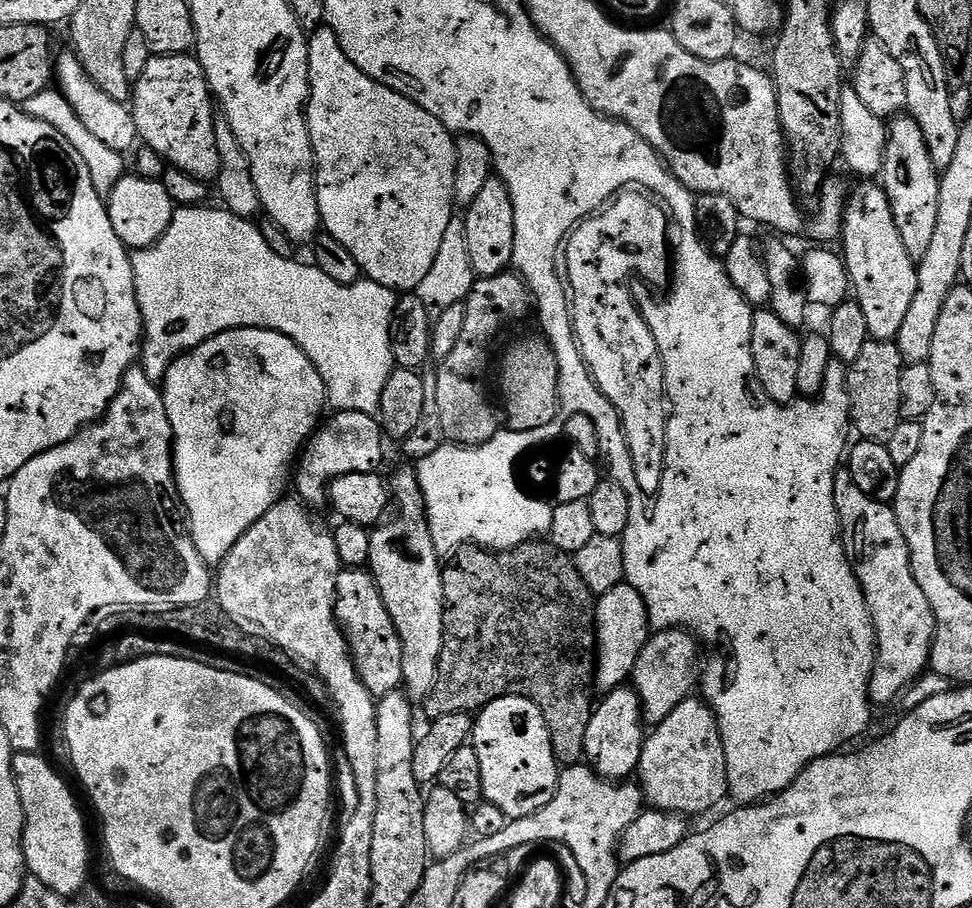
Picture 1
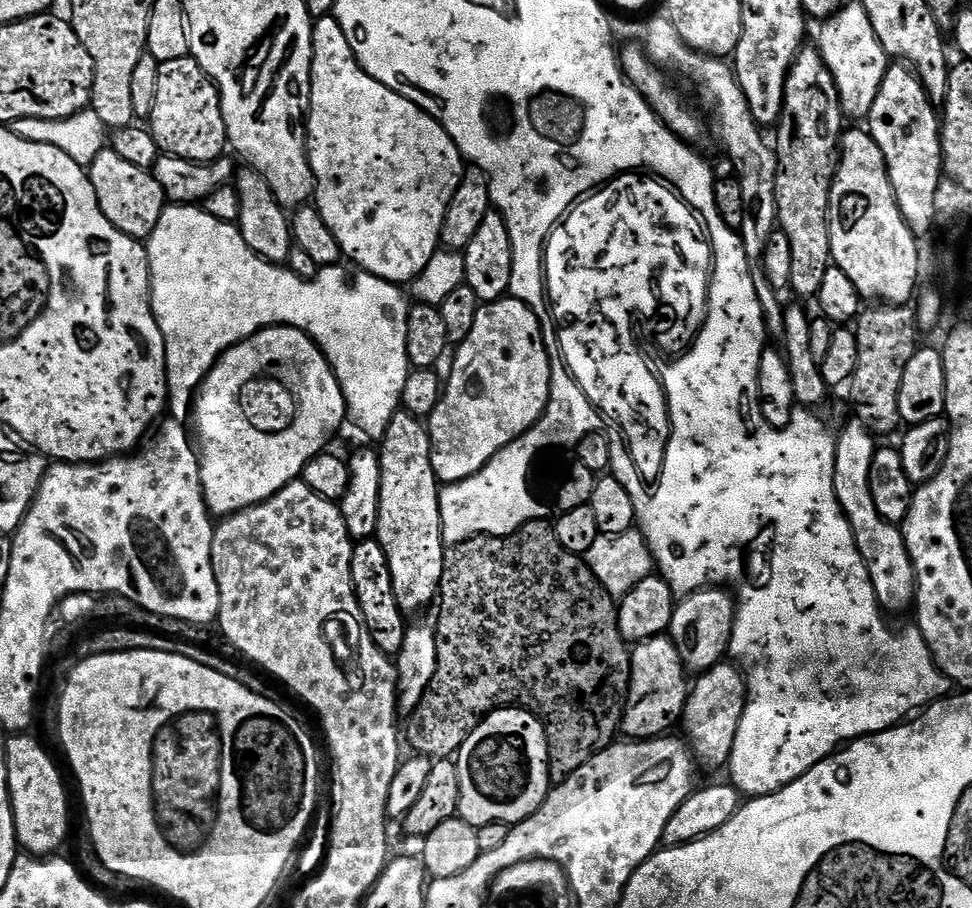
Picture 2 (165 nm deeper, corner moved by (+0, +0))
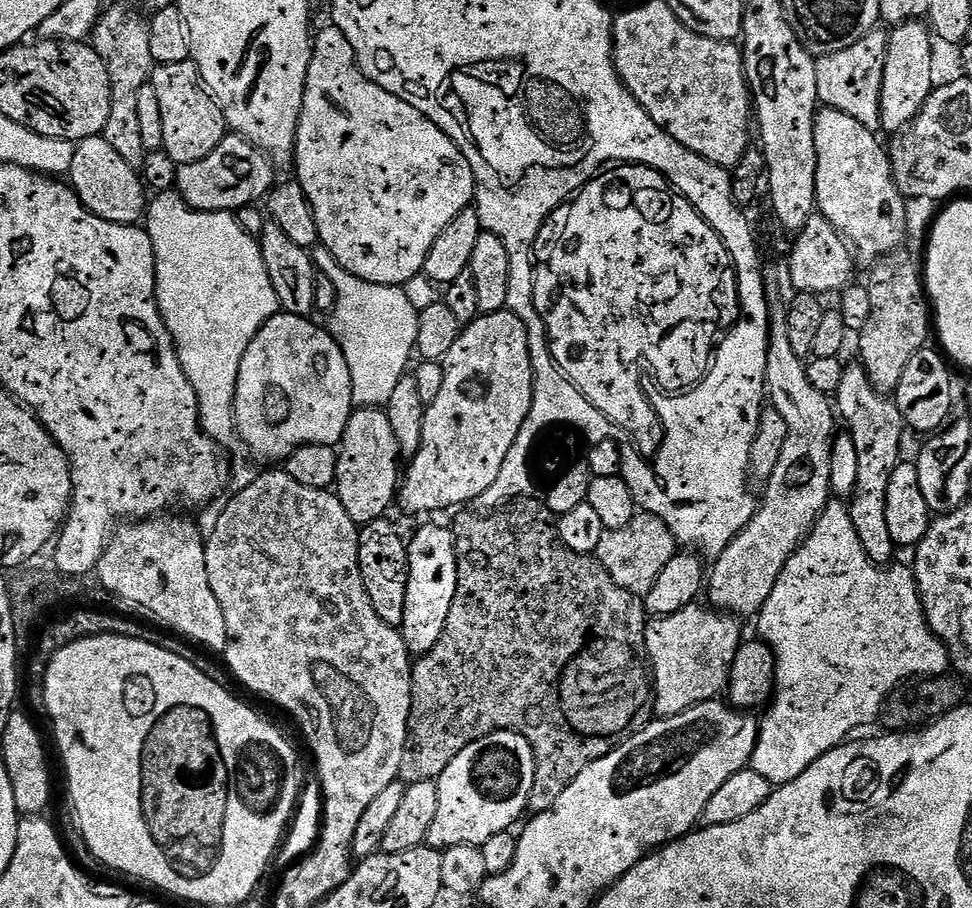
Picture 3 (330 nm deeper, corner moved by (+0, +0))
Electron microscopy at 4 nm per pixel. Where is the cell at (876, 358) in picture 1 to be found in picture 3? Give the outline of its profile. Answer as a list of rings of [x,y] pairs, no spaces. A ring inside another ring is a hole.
[[[888,258],[877,263],[873,267],[877,268],[869,274],[866,280],[870,298],[870,314],[865,328],[858,333],[858,339],[860,339],[859,363],[863,364],[867,370],[874,390],[886,397],[891,397],[895,393],[898,382],[902,382],[902,374],[906,371],[910,358],[914,358],[914,354],[918,354],[918,350],[922,350],[929,343],[928,332],[930,336],[930,324],[928,328],[930,301],[926,295],[921,269],[917,265],[915,268],[912,264],[899,264],[898,261],[892,259],[896,258]]]

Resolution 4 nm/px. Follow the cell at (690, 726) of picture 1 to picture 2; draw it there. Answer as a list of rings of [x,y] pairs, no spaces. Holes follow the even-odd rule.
[[[721,662],[715,664],[709,672],[699,673],[699,675],[695,677],[688,694],[688,701],[684,707],[682,729],[684,728],[685,733],[683,732],[683,735],[686,737],[695,759],[699,761],[699,763],[701,760],[708,768],[720,769],[723,769],[725,765],[727,765],[734,750],[734,738],[738,734],[738,722],[742,722],[742,714],[747,704],[748,685],[744,682],[743,672],[736,667],[735,663]]]

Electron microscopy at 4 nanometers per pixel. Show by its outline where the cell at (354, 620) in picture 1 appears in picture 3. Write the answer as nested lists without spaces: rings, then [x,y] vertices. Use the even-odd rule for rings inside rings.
[[[385,518],[382,520],[375,520],[369,524],[363,525],[360,528],[360,537],[358,538],[358,566],[362,574],[362,586],[366,586],[366,594],[370,594],[370,606],[374,606],[374,614],[378,614],[378,618],[382,618],[382,622],[386,622],[386,626],[395,628],[397,630],[404,627],[404,615],[406,614],[406,586],[408,585],[408,545],[405,537],[400,537],[400,532],[391,524],[391,519]]]

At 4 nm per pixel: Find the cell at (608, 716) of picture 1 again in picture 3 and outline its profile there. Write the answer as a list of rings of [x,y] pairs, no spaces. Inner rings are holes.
[[[700,602],[678,610],[678,614],[647,621],[644,633],[657,717],[682,714],[708,700],[717,699],[727,689],[728,675],[742,643],[740,624],[737,617],[721,614]]]

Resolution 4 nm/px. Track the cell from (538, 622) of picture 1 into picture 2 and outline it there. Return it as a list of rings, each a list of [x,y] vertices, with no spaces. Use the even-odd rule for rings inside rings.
[[[547,519],[532,520],[508,536],[472,536],[460,544],[451,545],[444,553],[444,569],[438,593],[439,604],[440,617],[434,620],[436,645],[438,646],[438,670],[434,670],[434,682],[430,682],[422,702],[406,720],[408,724],[406,744],[407,747],[408,744],[412,747],[411,751],[415,755],[429,758],[455,757],[460,751],[461,741],[459,739],[448,740],[448,723],[465,724],[465,729],[471,730],[478,727],[484,721],[484,717],[495,712],[496,709],[509,706],[525,708],[544,723],[544,733],[548,739],[548,775],[553,785],[560,784],[570,774],[574,774],[574,770],[582,767],[591,756],[614,743],[621,731],[620,723],[624,717],[624,703],[630,686],[630,674],[632,673],[630,644],[622,638],[622,630],[618,630],[617,601],[602,587],[598,578],[594,578],[590,566],[558,542],[556,529]]]

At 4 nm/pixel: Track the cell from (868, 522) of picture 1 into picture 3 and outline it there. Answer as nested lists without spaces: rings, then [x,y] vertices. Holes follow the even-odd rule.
[[[859,362],[849,363],[842,374],[842,382],[838,382],[838,390],[834,394],[834,408],[839,419],[848,423],[847,435],[854,438],[854,450],[858,450],[858,486],[847,505],[850,518],[854,522],[854,530],[858,530],[858,542],[862,542],[862,550],[875,564],[888,566],[893,563],[892,555],[898,552],[898,546],[890,538],[890,529],[886,527],[886,490],[890,487],[890,474],[896,465],[901,463],[900,443],[904,440],[906,425],[902,414],[898,414],[895,399],[881,396],[874,390],[868,372]]]

